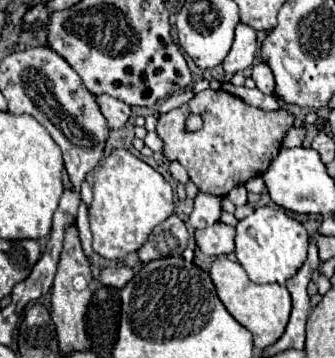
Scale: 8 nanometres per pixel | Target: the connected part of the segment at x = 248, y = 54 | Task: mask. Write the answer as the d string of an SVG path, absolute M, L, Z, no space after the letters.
M238 24L236 26L236 36L234 36L234 44L228 52L228 56L222 60L222 68L228 74L236 74L246 70L248 66L252 66L254 56L258 50L258 42L256 42L256 30L246 26L246 24Z

